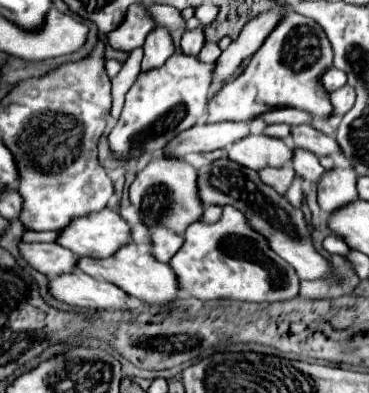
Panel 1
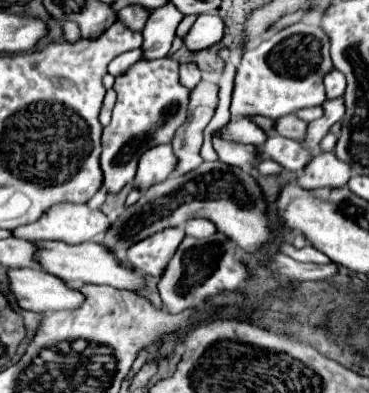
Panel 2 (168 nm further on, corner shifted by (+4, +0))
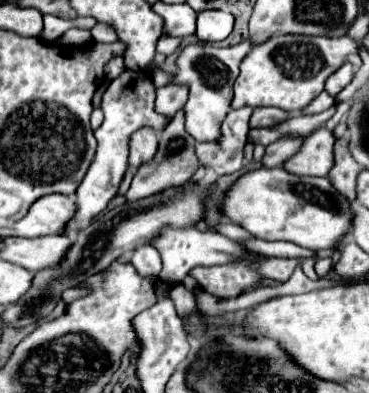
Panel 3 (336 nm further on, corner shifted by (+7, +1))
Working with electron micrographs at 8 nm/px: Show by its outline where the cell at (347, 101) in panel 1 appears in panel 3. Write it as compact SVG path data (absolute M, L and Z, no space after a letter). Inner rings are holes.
M281 138L273 144L269 144L265 148L265 156L261 158L261 164L265 168L273 168L273 166L281 166L289 156L293 156L293 152L299 150L301 146L301 138Z

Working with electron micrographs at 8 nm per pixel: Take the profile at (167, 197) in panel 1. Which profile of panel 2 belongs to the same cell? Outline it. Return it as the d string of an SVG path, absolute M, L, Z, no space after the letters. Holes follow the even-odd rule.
M158 145L154 149L148 149L140 157L134 187L146 191L158 181L168 179L174 171L176 171L176 155L172 153L172 145Z

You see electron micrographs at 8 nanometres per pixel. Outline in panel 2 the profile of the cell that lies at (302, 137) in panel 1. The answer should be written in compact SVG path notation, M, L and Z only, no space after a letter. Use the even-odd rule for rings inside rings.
M286 115L276 121L274 131L282 137L288 137L294 141L304 141L304 133L308 131L308 125L304 121L300 121L296 115Z

